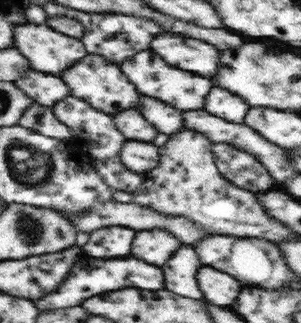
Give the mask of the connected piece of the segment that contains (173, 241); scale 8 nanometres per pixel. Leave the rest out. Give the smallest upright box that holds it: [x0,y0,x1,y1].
[135,231,183,267]

